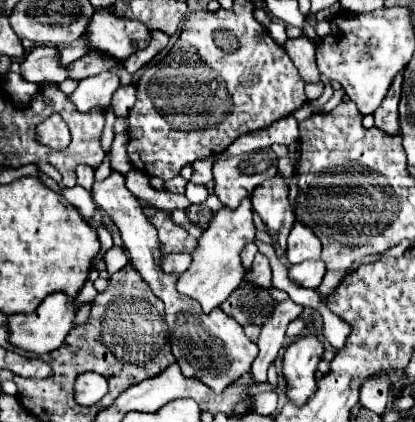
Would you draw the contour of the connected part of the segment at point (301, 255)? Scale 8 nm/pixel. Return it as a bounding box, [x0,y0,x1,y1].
[287,221,321,263]

